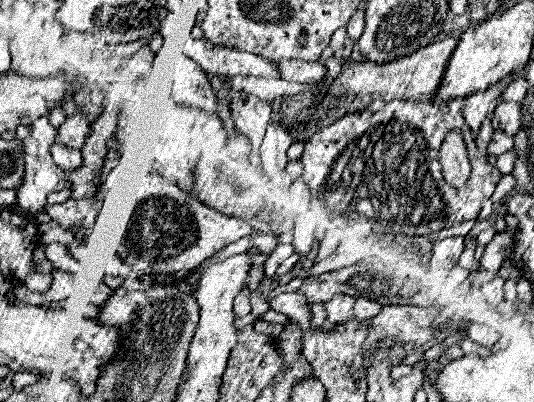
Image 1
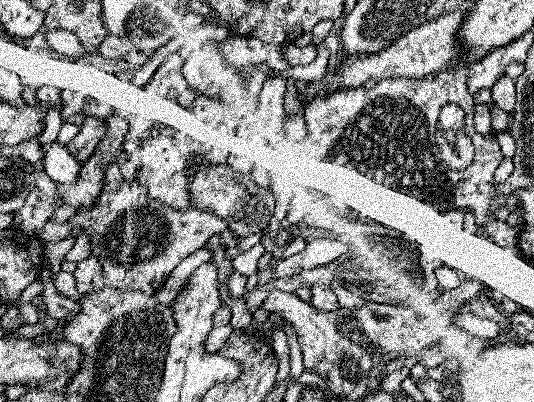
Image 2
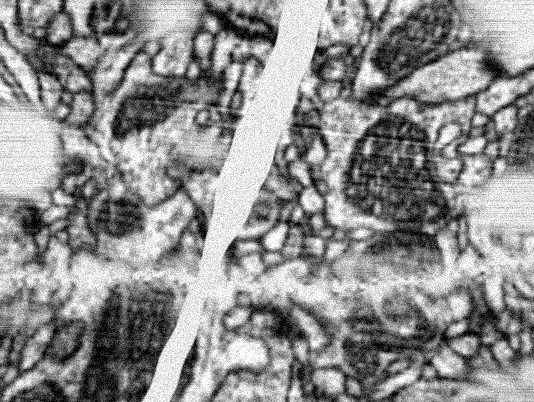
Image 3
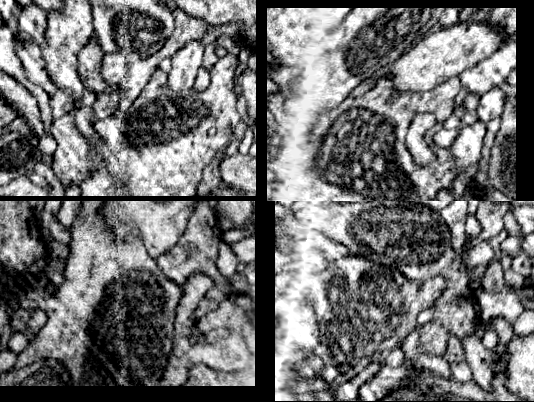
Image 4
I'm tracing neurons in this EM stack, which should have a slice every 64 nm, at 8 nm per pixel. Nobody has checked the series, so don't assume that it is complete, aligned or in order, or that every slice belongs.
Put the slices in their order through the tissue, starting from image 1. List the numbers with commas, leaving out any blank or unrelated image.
1, 2, 3, 4

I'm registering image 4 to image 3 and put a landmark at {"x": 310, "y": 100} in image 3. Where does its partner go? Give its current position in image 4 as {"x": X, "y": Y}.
{"x": 271, "y": 116}

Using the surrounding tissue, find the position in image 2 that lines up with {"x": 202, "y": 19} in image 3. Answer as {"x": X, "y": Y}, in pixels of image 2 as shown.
{"x": 212, "y": 15}

